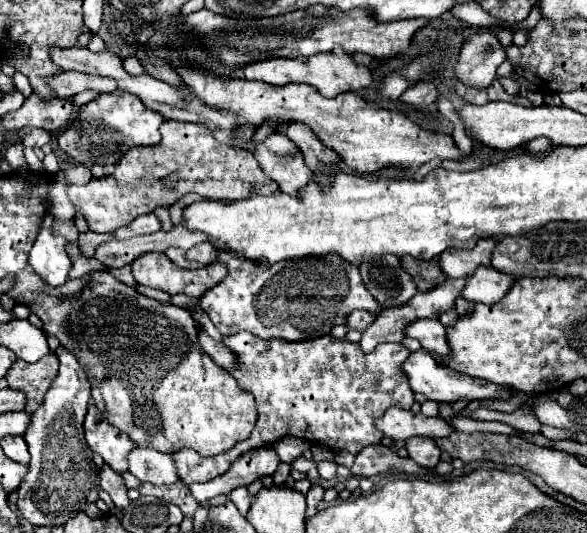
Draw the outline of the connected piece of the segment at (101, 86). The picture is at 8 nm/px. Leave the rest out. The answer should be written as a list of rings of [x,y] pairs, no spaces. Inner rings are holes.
[[[75,70],[59,72],[59,74],[51,76],[47,80],[47,86],[57,98],[69,98],[69,96],[83,92],[83,90],[93,90],[93,92],[113,92],[113,90],[117,90],[117,82],[113,82],[113,78],[93,76],[93,74],[75,72]]]

